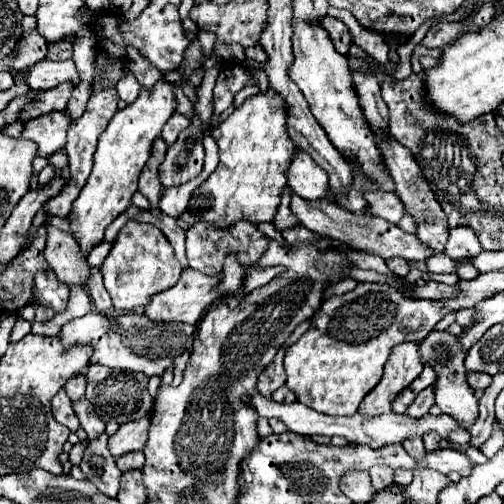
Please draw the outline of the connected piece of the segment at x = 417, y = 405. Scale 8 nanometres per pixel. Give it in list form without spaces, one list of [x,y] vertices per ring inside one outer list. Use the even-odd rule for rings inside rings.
[[[428,386],[428,388],[422,390],[422,394],[416,396],[416,400],[408,406],[406,414],[412,416],[412,418],[420,418],[420,416],[428,414],[428,410],[430,410],[432,404],[434,404],[434,390],[432,390],[432,386]]]

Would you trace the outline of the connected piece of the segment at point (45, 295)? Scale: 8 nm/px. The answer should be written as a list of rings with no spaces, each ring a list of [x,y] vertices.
[[[52,270],[36,274],[36,298],[40,304],[50,306],[54,312],[62,312],[70,300],[70,288],[56,280]]]

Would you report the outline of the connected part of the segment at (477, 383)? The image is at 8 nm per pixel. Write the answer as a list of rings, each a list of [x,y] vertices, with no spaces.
[[[468,372],[468,384],[472,390],[486,390],[490,384],[492,384],[492,376],[488,374],[470,374]]]

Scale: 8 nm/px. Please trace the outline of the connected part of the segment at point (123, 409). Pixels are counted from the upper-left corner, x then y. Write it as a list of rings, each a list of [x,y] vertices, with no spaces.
[[[90,364],[88,372],[86,372],[86,382],[88,382],[86,398],[94,406],[102,404],[100,418],[104,418],[104,422],[114,420],[116,424],[126,424],[130,420],[140,420],[152,408],[152,396],[146,390],[146,386],[148,386],[146,374],[130,372],[130,370],[112,370],[102,364]]]

